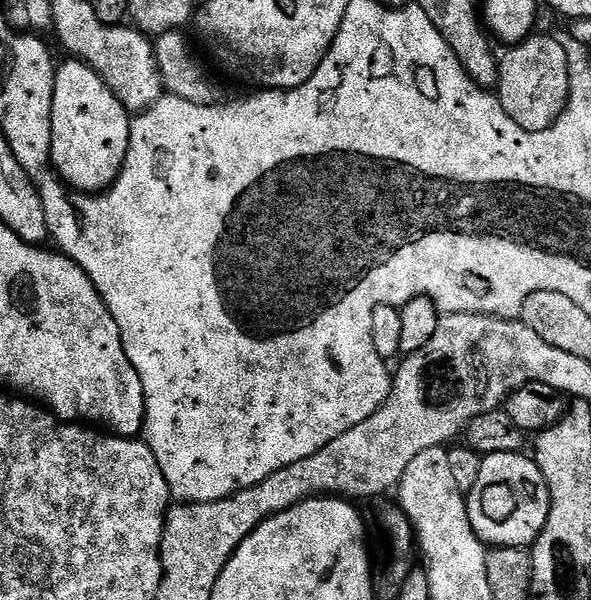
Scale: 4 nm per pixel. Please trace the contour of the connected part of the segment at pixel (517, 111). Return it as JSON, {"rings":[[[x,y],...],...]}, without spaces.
{"rings":[[[533,33],[522,42],[509,46],[500,59],[500,76],[494,94],[502,109],[527,131],[550,129],[568,107],[570,97],[570,61],[559,38]]]}

